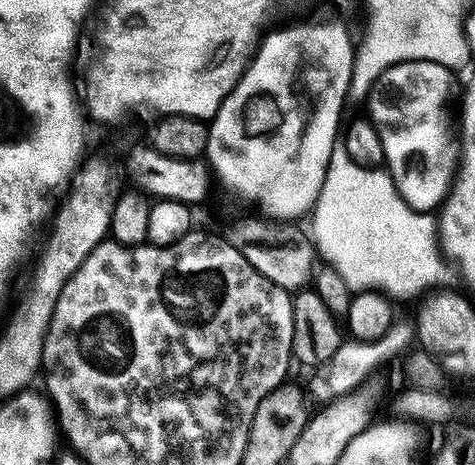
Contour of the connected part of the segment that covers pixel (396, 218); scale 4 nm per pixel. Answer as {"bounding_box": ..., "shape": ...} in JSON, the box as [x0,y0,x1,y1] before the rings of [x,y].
{"bounding_box":[310,151,448,301],"shape":[[[343,151],[331,154],[321,193],[310,216],[315,226],[313,243],[318,254],[322,258],[324,255],[323,259],[335,267],[356,292],[381,290],[398,301],[443,285],[438,283],[447,279],[448,260],[441,254],[437,242],[436,216],[410,207],[397,188],[391,191],[394,180],[387,183],[383,174],[371,175],[374,167],[359,171],[362,163],[351,167],[347,156]]]}

